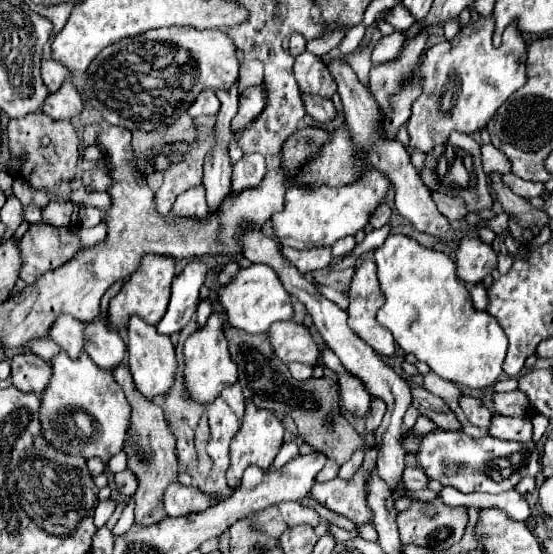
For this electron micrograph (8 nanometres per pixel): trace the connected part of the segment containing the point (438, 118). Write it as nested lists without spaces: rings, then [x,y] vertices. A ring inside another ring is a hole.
[[[491,16],[479,18],[477,24],[467,24],[451,42],[435,44],[425,52],[425,58],[419,64],[421,96],[413,102],[411,116],[407,120],[411,150],[427,154],[435,146],[447,144],[453,130],[467,134],[483,130],[497,108],[523,86],[525,42],[521,34],[515,32],[515,28],[507,28],[499,48],[493,46],[491,36]],[[443,98],[447,98],[447,102]]]

